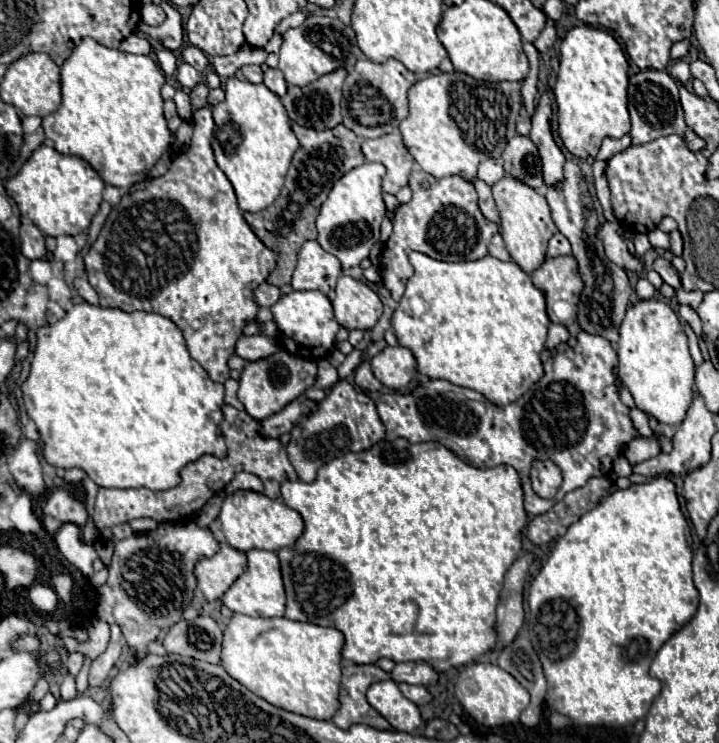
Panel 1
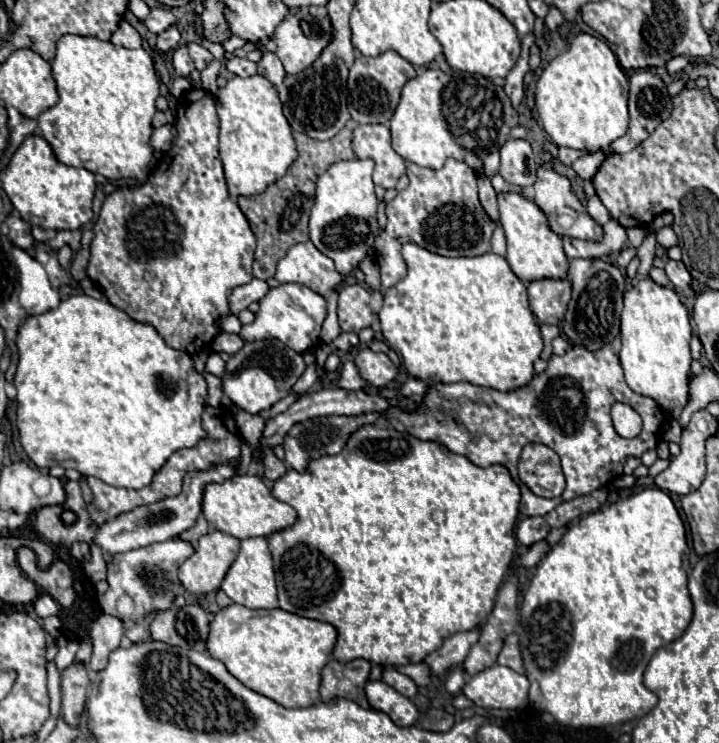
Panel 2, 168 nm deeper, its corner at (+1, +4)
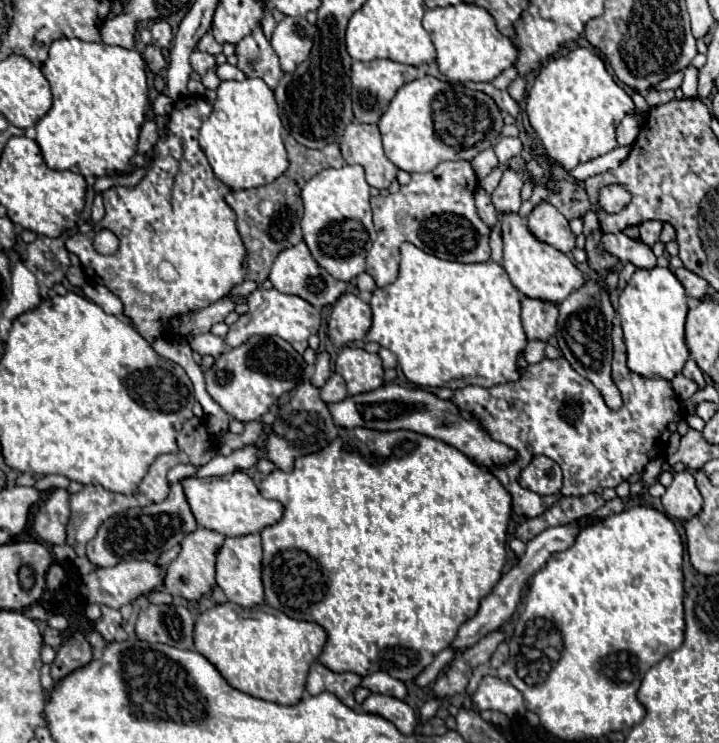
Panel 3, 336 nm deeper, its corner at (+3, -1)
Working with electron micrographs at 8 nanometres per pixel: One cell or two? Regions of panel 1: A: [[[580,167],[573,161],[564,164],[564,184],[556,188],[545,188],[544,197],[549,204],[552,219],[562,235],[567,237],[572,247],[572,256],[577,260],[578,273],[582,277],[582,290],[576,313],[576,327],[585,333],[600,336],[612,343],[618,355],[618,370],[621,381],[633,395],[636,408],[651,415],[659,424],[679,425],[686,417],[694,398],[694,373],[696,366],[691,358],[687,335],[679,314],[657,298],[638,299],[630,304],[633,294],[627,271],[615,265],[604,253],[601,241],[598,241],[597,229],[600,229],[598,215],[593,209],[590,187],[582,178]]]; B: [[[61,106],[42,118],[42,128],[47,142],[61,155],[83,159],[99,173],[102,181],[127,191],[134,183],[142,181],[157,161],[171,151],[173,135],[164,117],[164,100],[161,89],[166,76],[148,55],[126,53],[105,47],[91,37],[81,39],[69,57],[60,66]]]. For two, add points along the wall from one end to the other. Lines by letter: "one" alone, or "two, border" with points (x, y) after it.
A: two, border (630, 304), (626, 308), (620, 322), (618, 329), (619, 338), (615, 346)
B: one

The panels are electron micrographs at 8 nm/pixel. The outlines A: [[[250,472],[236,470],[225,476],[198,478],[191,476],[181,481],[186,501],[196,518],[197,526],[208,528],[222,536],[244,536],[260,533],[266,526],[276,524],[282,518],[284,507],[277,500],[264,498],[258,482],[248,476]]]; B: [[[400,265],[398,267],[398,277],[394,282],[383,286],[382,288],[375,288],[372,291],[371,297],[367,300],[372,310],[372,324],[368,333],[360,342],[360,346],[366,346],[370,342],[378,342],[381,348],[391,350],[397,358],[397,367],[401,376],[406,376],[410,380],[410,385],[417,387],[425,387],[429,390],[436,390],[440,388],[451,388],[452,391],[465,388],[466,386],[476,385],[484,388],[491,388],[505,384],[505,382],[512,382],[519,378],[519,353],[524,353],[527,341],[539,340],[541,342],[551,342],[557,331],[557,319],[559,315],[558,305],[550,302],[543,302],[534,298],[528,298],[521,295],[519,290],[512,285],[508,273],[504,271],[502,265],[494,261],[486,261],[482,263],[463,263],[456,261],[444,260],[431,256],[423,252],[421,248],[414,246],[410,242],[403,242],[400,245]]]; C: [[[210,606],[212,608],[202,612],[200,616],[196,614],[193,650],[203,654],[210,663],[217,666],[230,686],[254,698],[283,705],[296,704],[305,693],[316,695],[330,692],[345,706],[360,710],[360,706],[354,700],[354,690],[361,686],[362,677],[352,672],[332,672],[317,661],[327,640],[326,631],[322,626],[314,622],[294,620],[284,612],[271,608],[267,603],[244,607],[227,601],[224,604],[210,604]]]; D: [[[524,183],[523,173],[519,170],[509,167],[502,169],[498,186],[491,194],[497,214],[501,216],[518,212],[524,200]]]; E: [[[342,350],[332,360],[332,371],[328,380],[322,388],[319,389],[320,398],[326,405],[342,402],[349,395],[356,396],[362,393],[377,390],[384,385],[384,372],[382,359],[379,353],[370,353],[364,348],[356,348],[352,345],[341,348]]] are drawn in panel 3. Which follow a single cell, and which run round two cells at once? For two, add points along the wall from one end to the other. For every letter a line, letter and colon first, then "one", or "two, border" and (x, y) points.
A: one
B: two, border (521, 295), (519, 318), (527, 340)
C: two, border (316, 661), (309, 666), (304, 686), (305, 692)
D: one
E: two, border (332, 370), (345, 381), (348, 395)

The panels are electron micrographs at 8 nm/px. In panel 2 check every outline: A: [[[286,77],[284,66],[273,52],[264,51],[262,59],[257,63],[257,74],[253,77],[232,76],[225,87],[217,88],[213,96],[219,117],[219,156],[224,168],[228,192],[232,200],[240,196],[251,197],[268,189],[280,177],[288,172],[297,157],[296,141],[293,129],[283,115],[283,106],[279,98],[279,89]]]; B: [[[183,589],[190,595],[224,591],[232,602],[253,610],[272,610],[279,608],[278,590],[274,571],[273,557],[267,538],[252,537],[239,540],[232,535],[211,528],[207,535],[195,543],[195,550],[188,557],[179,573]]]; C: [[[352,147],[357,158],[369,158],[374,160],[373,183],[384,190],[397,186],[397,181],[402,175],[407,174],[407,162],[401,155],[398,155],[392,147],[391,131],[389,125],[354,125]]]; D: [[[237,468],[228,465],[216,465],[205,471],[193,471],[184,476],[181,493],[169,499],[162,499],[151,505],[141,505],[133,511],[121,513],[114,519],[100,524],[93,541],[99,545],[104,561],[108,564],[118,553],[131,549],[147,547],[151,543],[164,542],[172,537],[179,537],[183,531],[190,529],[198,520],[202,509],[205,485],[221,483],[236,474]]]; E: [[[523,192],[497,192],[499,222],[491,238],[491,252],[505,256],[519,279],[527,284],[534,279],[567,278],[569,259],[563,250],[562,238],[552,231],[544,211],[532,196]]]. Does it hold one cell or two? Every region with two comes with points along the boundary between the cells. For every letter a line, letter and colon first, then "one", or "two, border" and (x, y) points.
A: two, border (257, 74), (259, 73), (269, 80), (278, 89)
B: two, border (240, 540), (239, 551), (223, 576), (220, 589)
C: one
D: one
E: two, border (498, 222), (502, 227), (506, 241), (505, 255)

